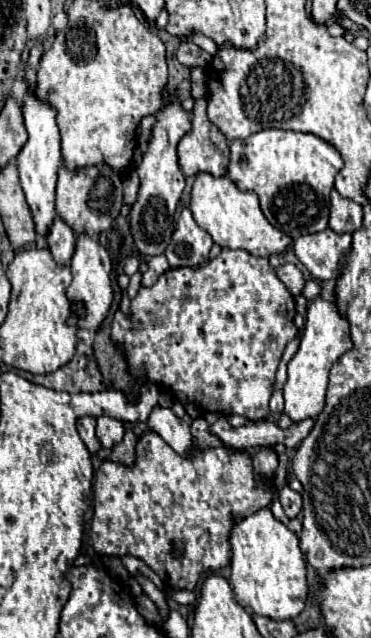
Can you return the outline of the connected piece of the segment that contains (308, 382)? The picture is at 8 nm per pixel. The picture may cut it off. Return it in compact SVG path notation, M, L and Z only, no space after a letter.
M314 299L308 307L304 331L300 337L300 347L296 355L288 363L288 379L284 385L284 413L292 421L302 421L306 417L316 417L326 399L326 387L328 387L328 373L332 365L338 361L340 355L350 351L352 339L350 339L350 323L348 319L338 311L336 303Z

